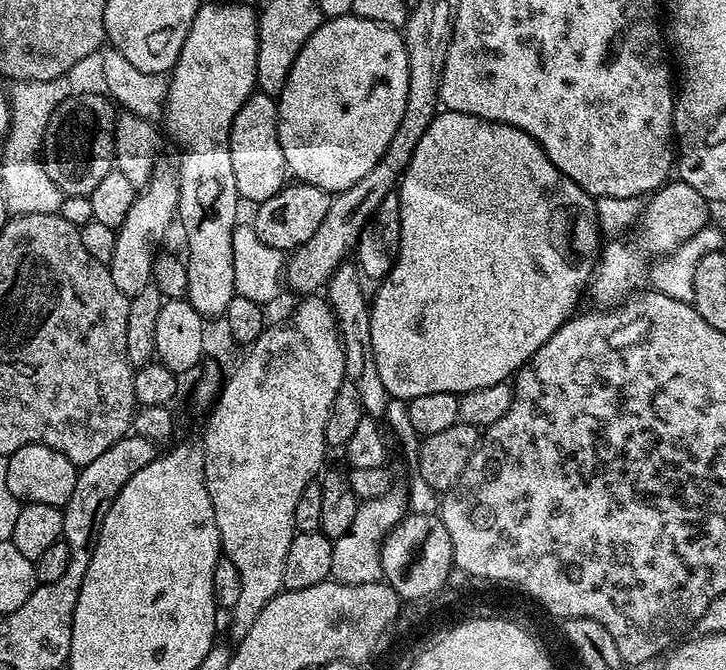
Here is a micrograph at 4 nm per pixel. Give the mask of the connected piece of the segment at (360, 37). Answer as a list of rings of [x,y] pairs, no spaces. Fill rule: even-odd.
[[[351,14],[325,19],[294,58],[286,86],[278,97],[280,145],[287,171],[291,175],[293,172],[299,183],[318,186],[330,194],[344,192],[366,178],[386,154],[398,122],[406,119],[407,89],[408,55],[404,37],[397,29]]]

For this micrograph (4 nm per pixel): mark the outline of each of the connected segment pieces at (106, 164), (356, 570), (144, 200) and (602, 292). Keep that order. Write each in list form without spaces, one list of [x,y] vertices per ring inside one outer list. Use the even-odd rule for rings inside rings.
[[[96,92],[71,94],[53,112],[46,126],[42,159],[51,181],[63,192],[64,196],[91,196],[94,186],[114,171],[116,155],[114,154],[114,130],[118,112],[113,101],[107,95],[99,96]]]
[[[399,486],[388,489],[386,494],[361,503],[358,514],[354,514],[354,523],[350,530],[342,534],[332,545],[332,575],[331,579],[342,584],[379,584],[384,580],[382,570],[382,542],[388,537],[388,531],[398,521],[409,515],[408,496]]]
[[[161,167],[153,175],[145,188],[136,193],[136,200],[130,206],[130,214],[126,214],[126,222],[116,234],[114,258],[109,262],[108,269],[114,278],[114,286],[122,290],[128,297],[138,294],[138,290],[146,290],[146,286],[154,280],[154,257],[160,239],[178,216],[180,206],[180,185],[175,171]]]
[[[679,178],[665,183],[647,197],[635,225],[633,240],[628,238],[612,238],[603,245],[596,261],[596,267],[590,281],[593,305],[601,309],[611,308],[624,303],[629,296],[645,287],[650,276],[650,265],[654,258],[664,258],[676,251],[681,244],[687,242],[698,230],[709,227],[709,201],[705,200],[694,186]]]

